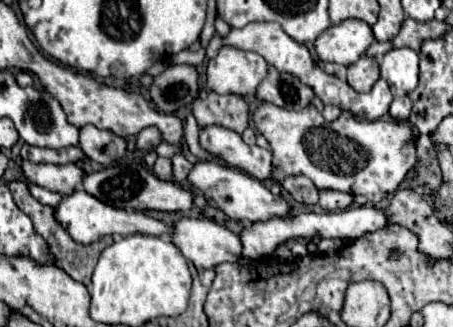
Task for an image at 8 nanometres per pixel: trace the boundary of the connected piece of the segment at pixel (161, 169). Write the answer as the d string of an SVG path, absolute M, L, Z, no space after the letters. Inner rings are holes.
M158 156L156 164L154 164L154 174L156 174L158 178L164 178L164 180L174 180L170 158L162 158L162 156Z

